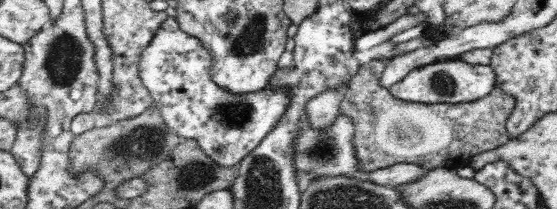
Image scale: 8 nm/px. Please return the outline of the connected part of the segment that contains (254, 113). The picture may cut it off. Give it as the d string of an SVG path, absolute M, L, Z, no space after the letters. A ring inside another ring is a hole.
M170 16L142 52L139 73L168 128L198 144L212 162L230 168L239 165L270 132L288 100L283 91L260 90L244 95L224 91L211 79L212 59L202 42L184 32Z

